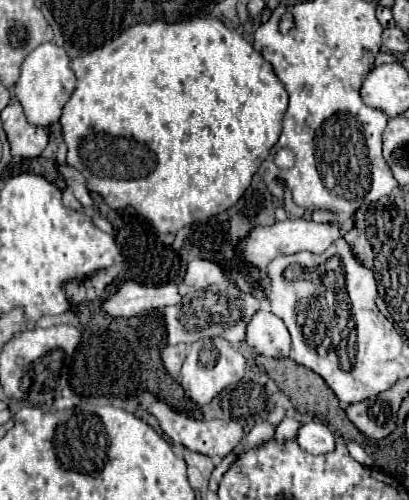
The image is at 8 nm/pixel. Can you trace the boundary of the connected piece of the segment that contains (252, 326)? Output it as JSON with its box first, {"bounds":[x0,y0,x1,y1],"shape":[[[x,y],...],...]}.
{"bounds":[247,309,291,357],"shape":[[[259,309],[247,323],[247,345],[267,357],[287,357],[291,337],[285,323],[267,309]]]}

